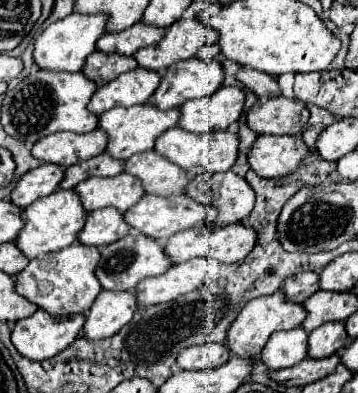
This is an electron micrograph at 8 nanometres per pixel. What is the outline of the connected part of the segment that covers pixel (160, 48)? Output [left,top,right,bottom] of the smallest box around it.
[134,18,218,72]

